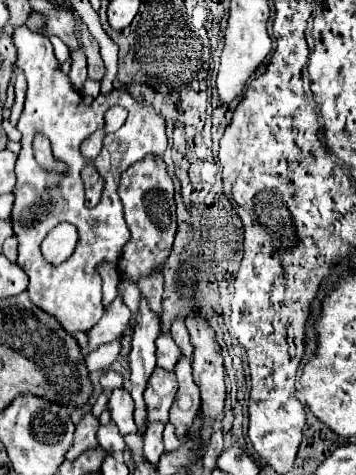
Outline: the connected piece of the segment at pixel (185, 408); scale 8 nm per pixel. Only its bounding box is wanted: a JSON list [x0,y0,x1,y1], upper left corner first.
[170,356,200,440]

